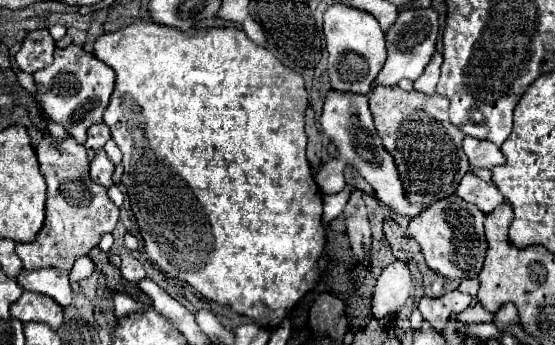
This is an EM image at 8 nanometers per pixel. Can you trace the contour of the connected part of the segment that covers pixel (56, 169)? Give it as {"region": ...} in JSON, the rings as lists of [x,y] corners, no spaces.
{"region":[[[52,136],[44,138],[38,148],[38,162],[42,176],[48,184],[48,202],[46,202],[46,220],[44,228],[30,244],[16,244],[16,254],[20,256],[26,270],[40,268],[60,268],[70,272],[76,256],[88,254],[100,242],[100,236],[112,232],[112,218],[118,218],[118,206],[110,200],[104,186],[92,184],[88,176],[88,156],[84,146],[76,144],[72,138],[56,142]]]}

